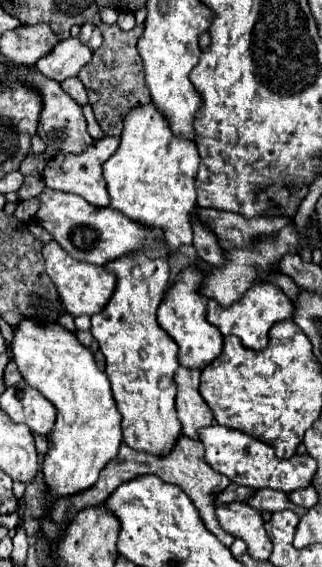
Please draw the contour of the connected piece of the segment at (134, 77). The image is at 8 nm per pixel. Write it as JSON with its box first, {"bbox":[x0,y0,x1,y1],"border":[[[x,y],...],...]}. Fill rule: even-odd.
{"bbox":[79,24,151,136],"border":[[[103,24],[103,46],[93,52],[93,58],[87,62],[85,68],[81,68],[79,78],[85,84],[85,90],[89,94],[89,102],[93,104],[95,118],[103,130],[103,134],[119,136],[123,130],[123,114],[127,114],[131,108],[145,106],[151,102],[151,96],[147,94],[147,86],[143,80],[143,64],[137,54],[137,40],[141,36],[143,26],[135,26],[131,32],[123,32],[117,24],[107,26]],[[103,52],[109,52],[103,56]]]}

